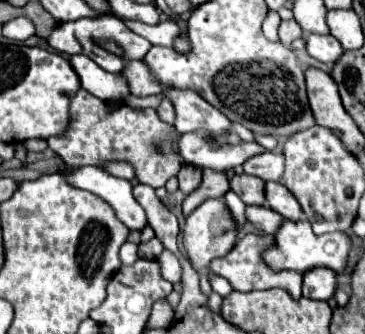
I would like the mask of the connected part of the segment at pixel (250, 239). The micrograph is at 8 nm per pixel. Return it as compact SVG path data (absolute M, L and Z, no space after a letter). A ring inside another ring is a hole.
M248 234L244 236L234 248L232 252L228 252L222 258L214 258L210 262L210 268L218 274L228 278L228 282L232 284L234 290L238 292L252 292L252 290L268 290L268 288L284 288L288 290L288 294L296 300L300 300L302 296L302 274L294 272L294 270L272 270L266 262L264 262L264 248L272 248L276 246L276 240L268 234Z

